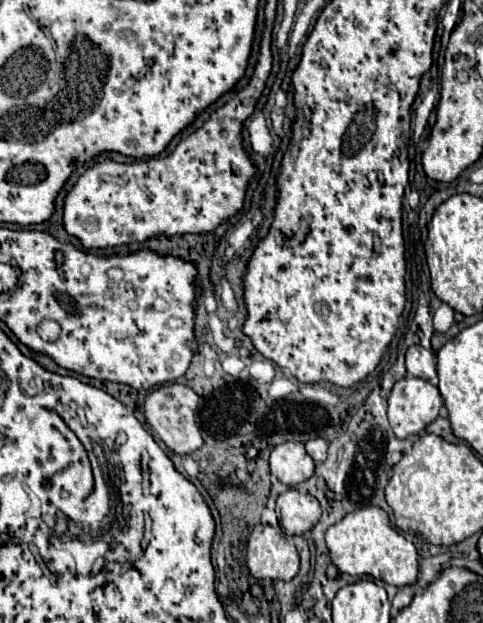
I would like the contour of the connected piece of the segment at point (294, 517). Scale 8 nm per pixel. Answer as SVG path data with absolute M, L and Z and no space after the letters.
M287 489L276 500L279 524L285 535L303 535L311 531L321 517L319 501L297 489Z

